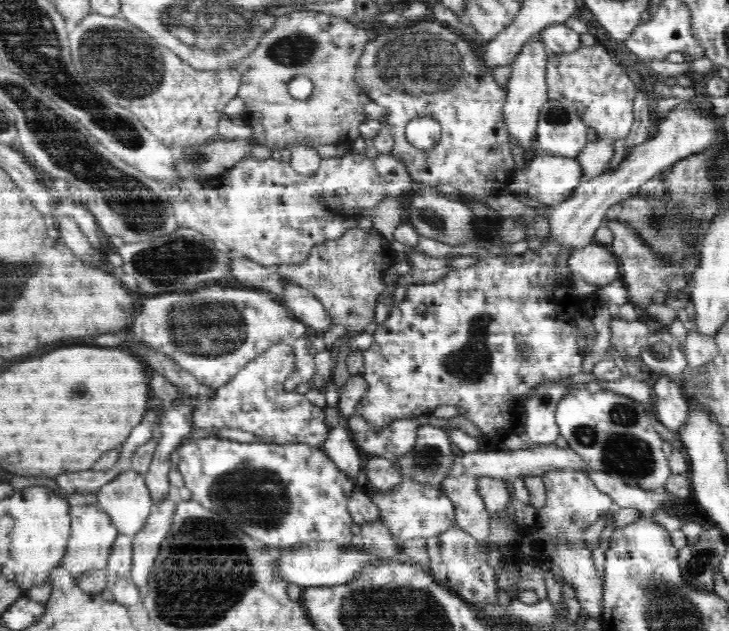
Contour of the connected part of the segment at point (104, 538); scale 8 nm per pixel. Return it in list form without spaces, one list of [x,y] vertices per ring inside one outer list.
[[[97,504],[73,506],[69,511],[71,534],[66,547],[66,554],[62,560],[62,567],[66,568],[68,573],[72,573],[77,580],[85,572],[107,569],[111,548],[119,532],[112,523],[112,519]]]

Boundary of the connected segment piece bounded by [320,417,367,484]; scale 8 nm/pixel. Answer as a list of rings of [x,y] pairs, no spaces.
[[[341,418],[339,426],[329,432],[326,442],[320,448],[334,462],[338,470],[356,484],[358,474],[363,469],[367,456],[364,456],[354,445],[346,418]]]

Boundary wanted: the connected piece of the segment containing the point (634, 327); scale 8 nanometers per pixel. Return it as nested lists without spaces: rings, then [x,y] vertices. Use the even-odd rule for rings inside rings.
[[[644,317],[634,321],[613,318],[609,329],[610,342],[619,354],[627,354],[635,358],[638,358],[642,352],[651,334]]]

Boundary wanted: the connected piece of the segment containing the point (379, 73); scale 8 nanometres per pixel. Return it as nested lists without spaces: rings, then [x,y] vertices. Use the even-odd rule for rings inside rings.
[[[433,18],[419,23],[403,24],[402,26],[397,25],[390,28],[390,32],[384,32],[378,35],[375,39],[366,42],[364,52],[362,52],[360,60],[358,60],[358,68],[356,68],[356,71],[354,82],[356,82],[359,85],[359,88],[370,97],[370,100],[374,101],[378,106],[386,108],[387,114],[381,122],[388,128],[395,140],[393,155],[397,156],[397,158],[404,163],[404,166],[407,166],[405,169],[409,172],[412,180],[422,185],[439,186],[442,183],[448,183],[458,189],[460,187],[472,186],[492,190],[494,195],[504,193],[510,194],[509,184],[511,183],[513,172],[516,170],[516,164],[514,163],[510,145],[508,144],[508,138],[510,136],[508,129],[506,128],[506,123],[504,122],[503,106],[506,102],[507,89],[504,90],[498,86],[493,77],[493,69],[486,68],[482,61],[481,51],[460,32],[438,23]],[[422,117],[432,117],[440,123],[441,138],[438,141],[438,144],[432,146],[430,150],[420,150],[419,148],[416,148],[413,144],[410,144],[405,137],[405,128],[408,122],[412,119]]]

